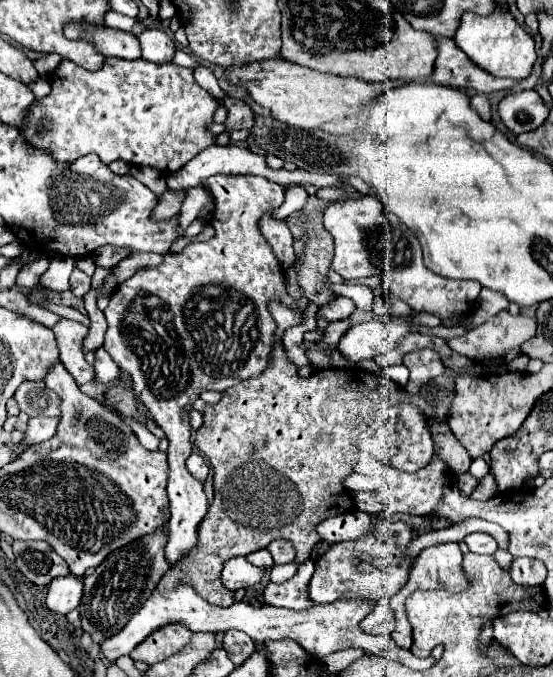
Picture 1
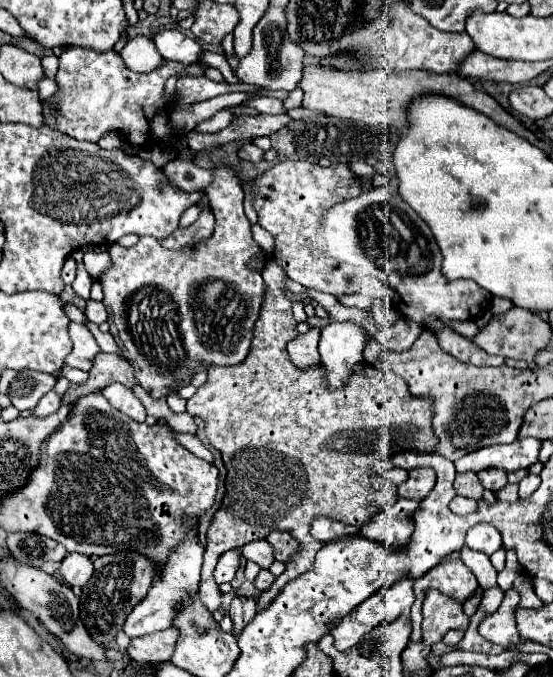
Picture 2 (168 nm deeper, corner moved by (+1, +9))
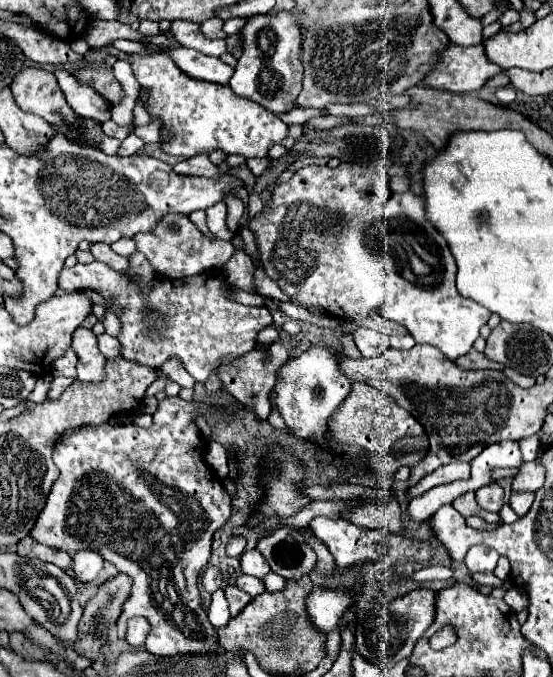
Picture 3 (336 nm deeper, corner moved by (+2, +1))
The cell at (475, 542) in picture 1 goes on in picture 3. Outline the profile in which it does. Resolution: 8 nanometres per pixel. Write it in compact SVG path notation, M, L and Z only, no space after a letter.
M474 545L470 547L470 551L466 553L466 567L470 573L478 573L478 571L494 571L496 563L498 563L498 553L490 547L484 545Z

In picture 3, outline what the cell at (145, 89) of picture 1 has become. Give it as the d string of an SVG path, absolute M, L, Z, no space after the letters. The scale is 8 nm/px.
M88 65L86 69L82 69L80 73L76 73L76 77L82 83L92 85L102 97L106 97L110 103L120 101L122 97L122 87L116 81L116 77L112 75L112 69L106 65Z

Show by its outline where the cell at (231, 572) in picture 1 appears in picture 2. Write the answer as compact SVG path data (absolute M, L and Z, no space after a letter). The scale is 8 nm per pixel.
M239 549L223 553L221 559L219 559L219 563L217 563L217 567L215 567L215 581L219 585L221 583L231 583L235 579L239 563L241 563L241 551Z

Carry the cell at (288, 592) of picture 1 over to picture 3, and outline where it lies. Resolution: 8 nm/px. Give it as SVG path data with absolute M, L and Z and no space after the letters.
M238 575L236 585L238 585L242 591L246 591L250 597L256 597L256 595L260 595L260 593L266 591L266 589L264 589L264 583L262 583L260 579L256 579L256 577L250 577L250 575Z

